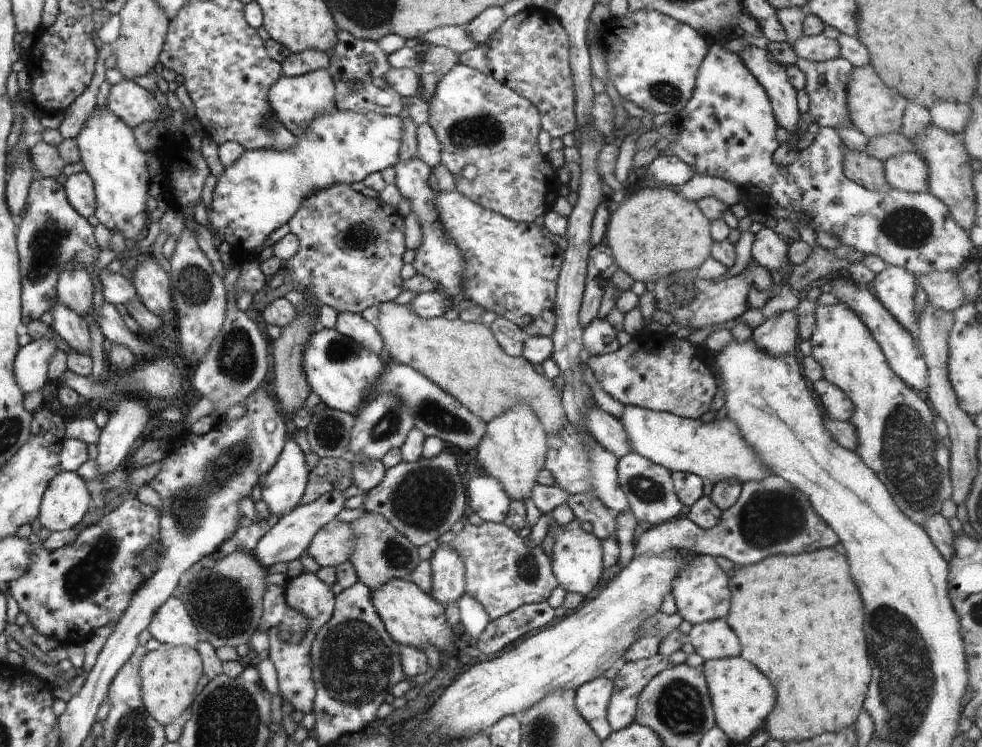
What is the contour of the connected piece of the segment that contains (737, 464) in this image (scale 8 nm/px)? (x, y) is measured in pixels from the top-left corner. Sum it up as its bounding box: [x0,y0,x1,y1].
[620,405,774,507]

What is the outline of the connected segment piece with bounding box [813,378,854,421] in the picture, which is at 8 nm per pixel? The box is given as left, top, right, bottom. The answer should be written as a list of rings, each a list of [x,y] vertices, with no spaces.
[[[824,378],[813,383],[814,390],[820,396],[829,418],[837,421],[848,421],[854,410],[853,402],[848,398],[848,395]]]

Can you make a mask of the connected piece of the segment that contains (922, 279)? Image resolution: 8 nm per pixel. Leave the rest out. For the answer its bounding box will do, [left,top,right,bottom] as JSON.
[916,271,966,312]

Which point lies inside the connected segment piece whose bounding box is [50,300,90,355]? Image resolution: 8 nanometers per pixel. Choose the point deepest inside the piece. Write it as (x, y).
(72, 328)

